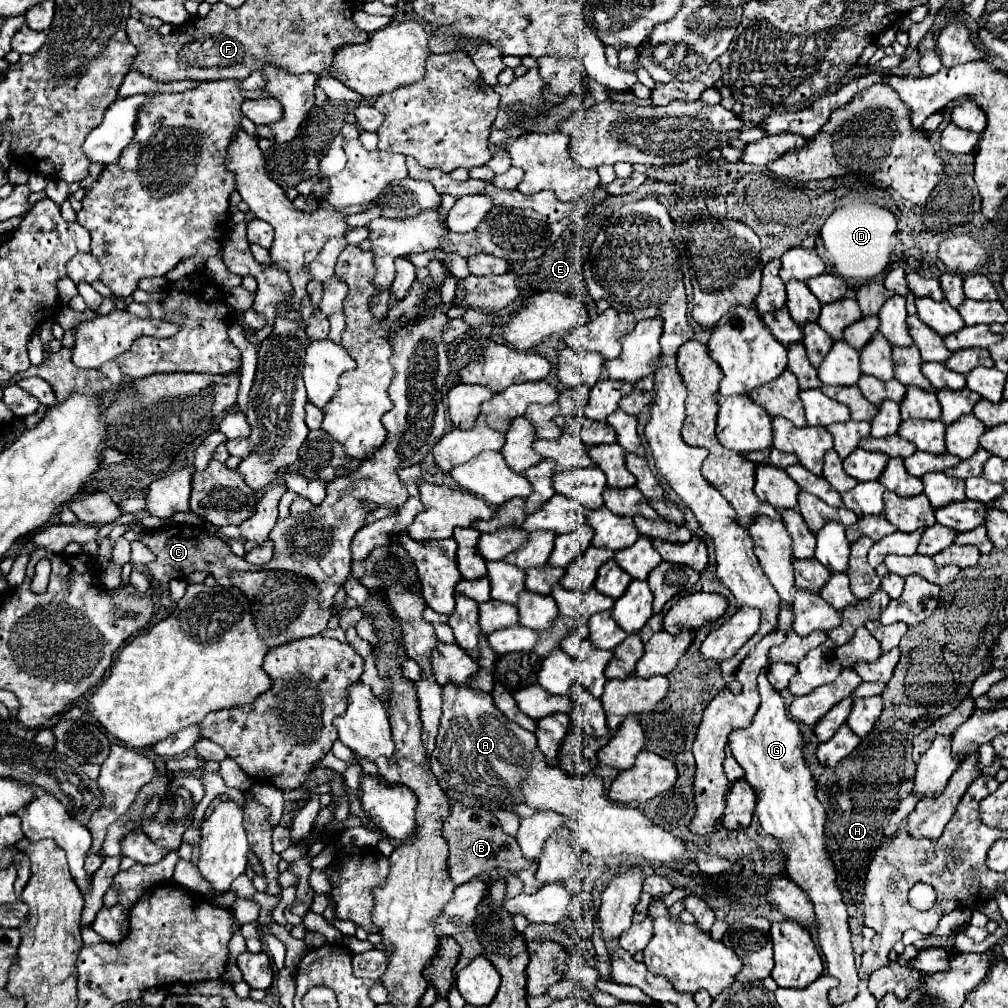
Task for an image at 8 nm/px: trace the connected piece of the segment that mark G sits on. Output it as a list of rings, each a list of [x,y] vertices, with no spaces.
[[[766,670],[760,674],[760,708],[752,724],[744,730],[736,730],[728,736],[734,758],[746,770],[746,780],[756,794],[756,816],[762,828],[780,840],[780,848],[786,854],[788,876],[810,896],[818,920],[820,950],[826,960],[830,976],[840,980],[836,992],[830,998],[832,1006],[848,1002],[858,992],[858,972],[854,966],[854,954],[850,946],[848,912],[836,886],[836,870],[824,846],[824,822],[826,812],[816,800],[816,788],[810,770],[802,758],[802,736],[798,724],[786,716],[784,700],[772,690],[766,680]]]

